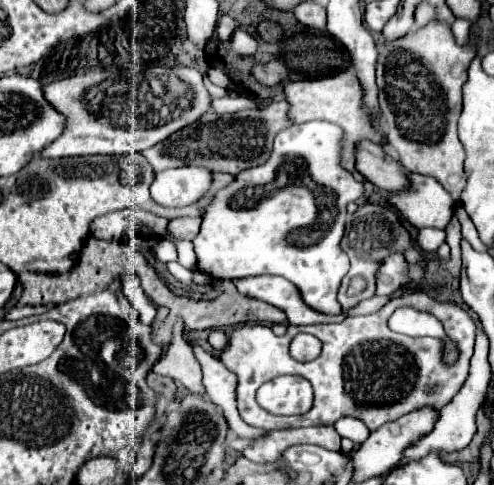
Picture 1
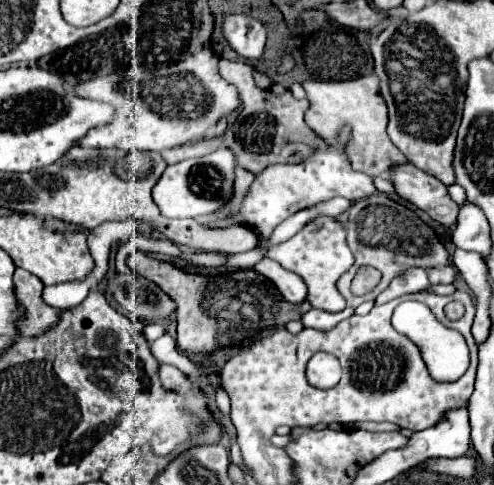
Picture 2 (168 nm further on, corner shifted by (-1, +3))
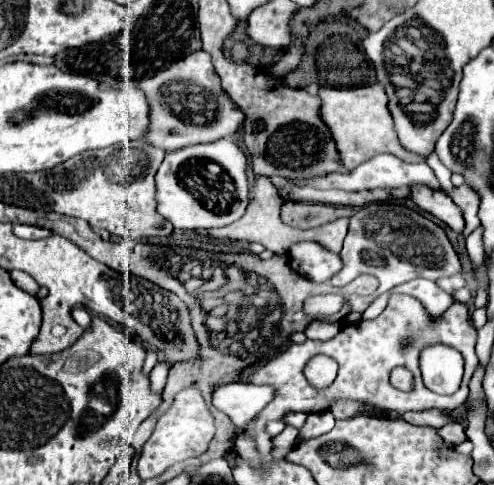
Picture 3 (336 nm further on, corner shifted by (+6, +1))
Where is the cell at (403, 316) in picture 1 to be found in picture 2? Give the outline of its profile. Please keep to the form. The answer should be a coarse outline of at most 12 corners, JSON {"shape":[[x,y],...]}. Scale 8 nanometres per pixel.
{"shape":[[411,300],[391,323],[421,348],[435,380],[459,380],[469,368],[461,332]]}

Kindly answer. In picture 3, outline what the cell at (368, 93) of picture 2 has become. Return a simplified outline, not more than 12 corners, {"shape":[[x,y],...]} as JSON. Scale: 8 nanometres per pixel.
{"shape":[[380,84],[322,87],[320,114],[348,170],[400,146]]}

